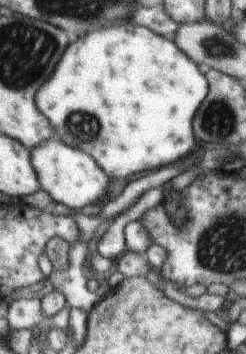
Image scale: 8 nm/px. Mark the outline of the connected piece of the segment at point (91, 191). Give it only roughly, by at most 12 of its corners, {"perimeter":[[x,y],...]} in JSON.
{"perimeter":[[59,137],[36,148],[44,189],[68,211],[94,204],[108,175]]}

